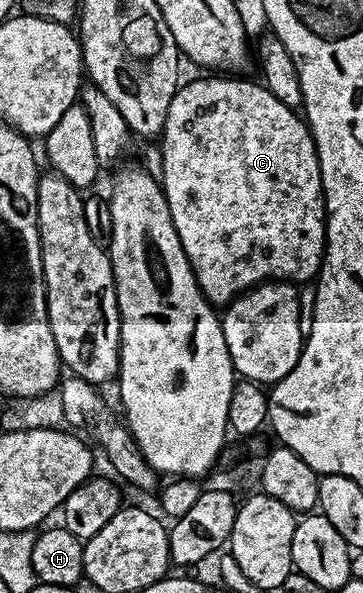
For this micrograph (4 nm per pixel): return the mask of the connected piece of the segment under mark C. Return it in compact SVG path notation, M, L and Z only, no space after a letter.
M208 76L212 78L196 78L193 82L185 81L170 100L170 108L166 112L166 124L162 141L159 143L162 152L162 185L166 204L170 208L170 216L174 228L178 232L178 240L182 240L182 248L190 260L190 268L196 277L196 283L206 295L209 302L217 308L227 307L229 302L240 297L247 290L253 290L264 282L279 280L293 284L308 284L319 275L320 265L324 259L324 189L320 179L320 161L316 155L316 145L308 124L297 111L291 110L278 96L274 96L259 81L247 82L240 76Z

